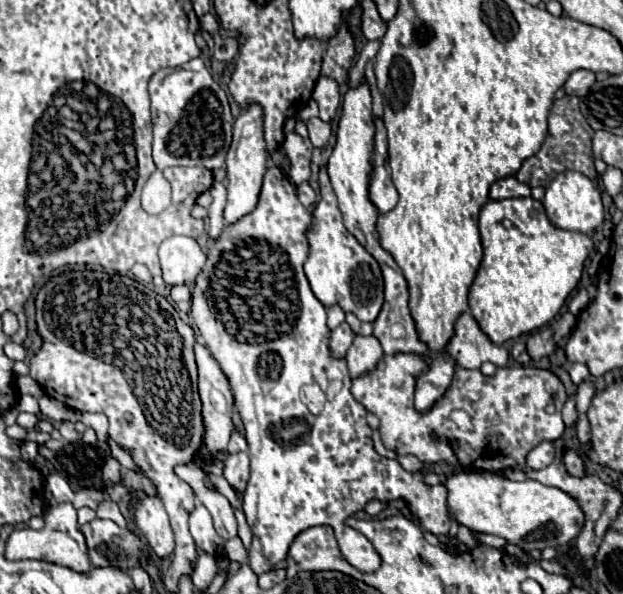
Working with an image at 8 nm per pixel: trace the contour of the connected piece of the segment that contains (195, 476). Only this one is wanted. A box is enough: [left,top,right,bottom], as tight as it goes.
[175,467,237,539]

